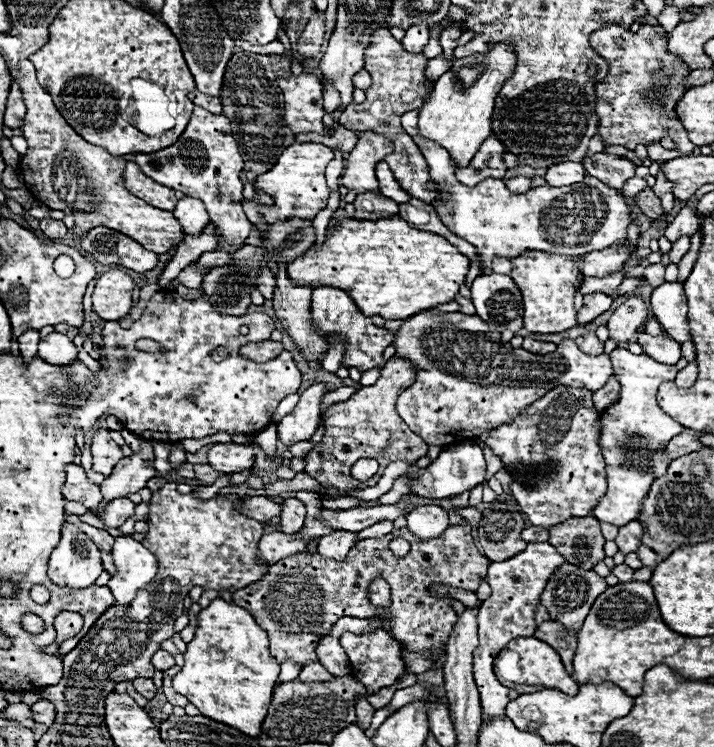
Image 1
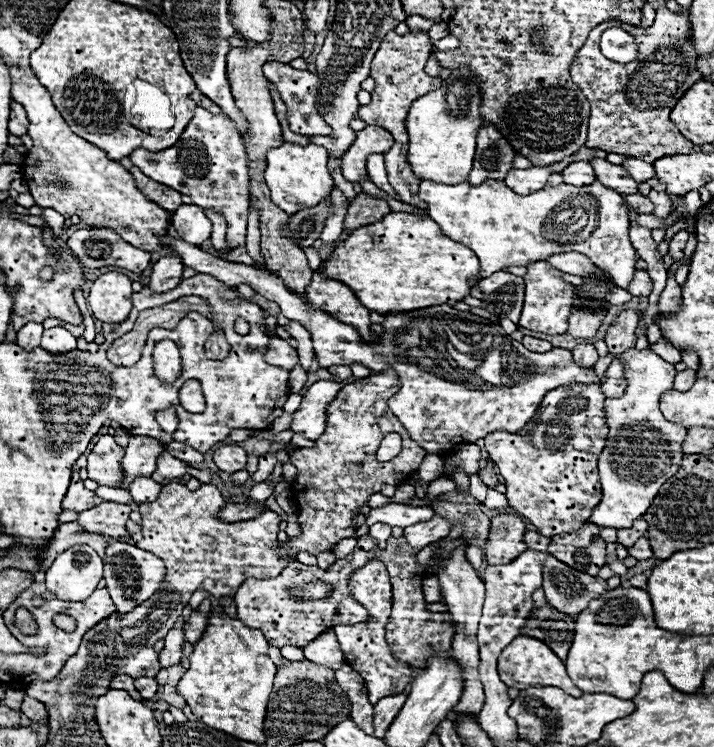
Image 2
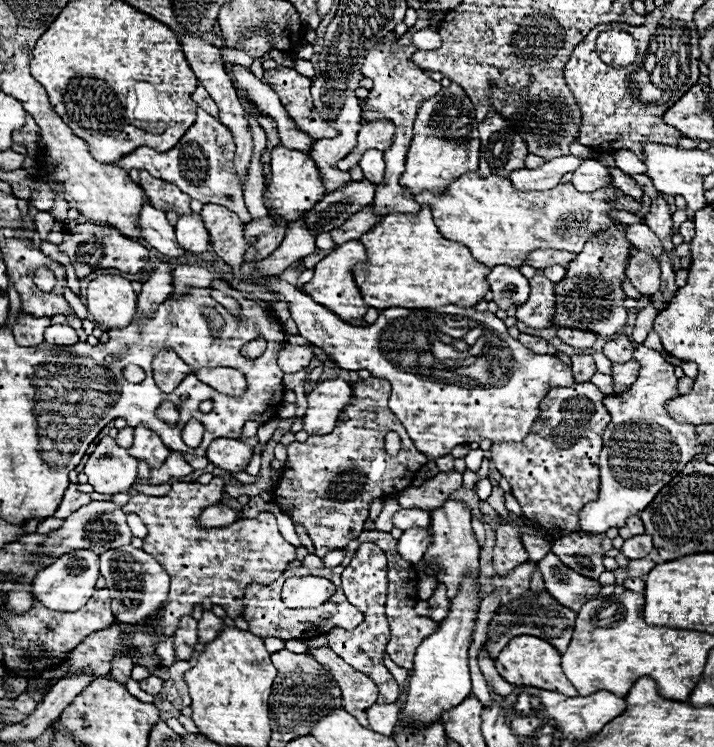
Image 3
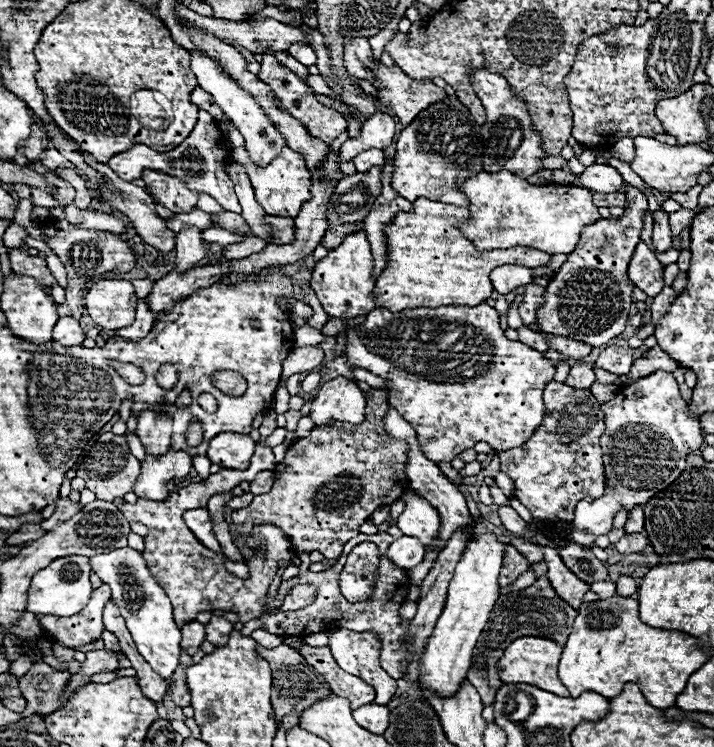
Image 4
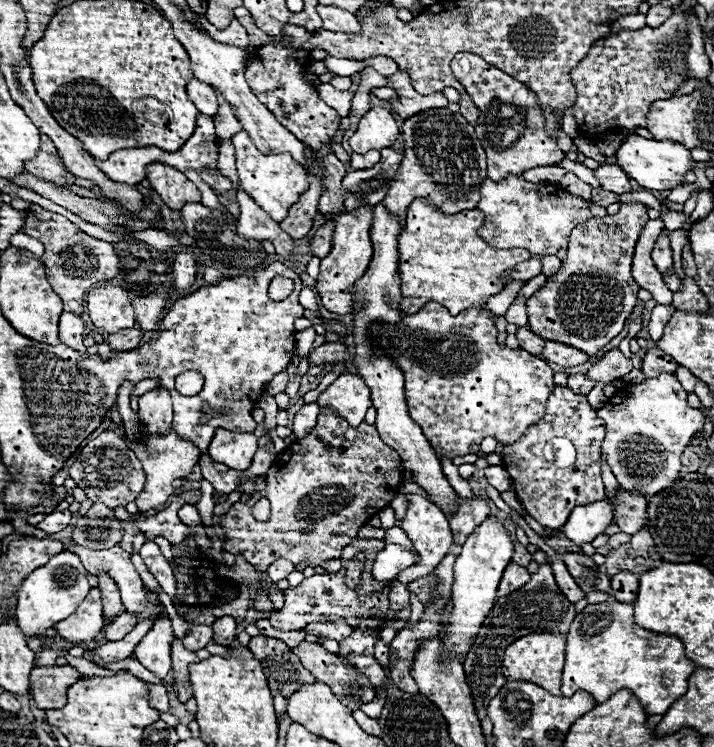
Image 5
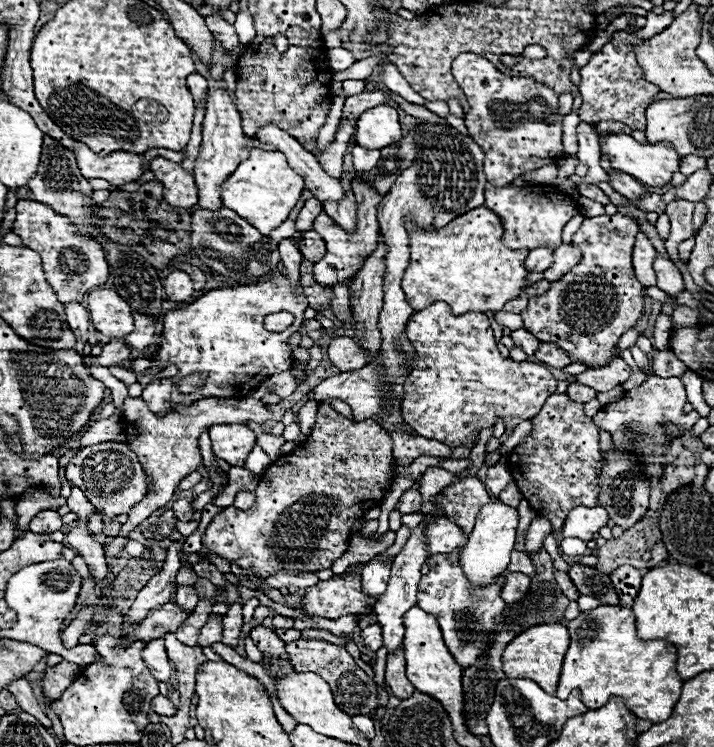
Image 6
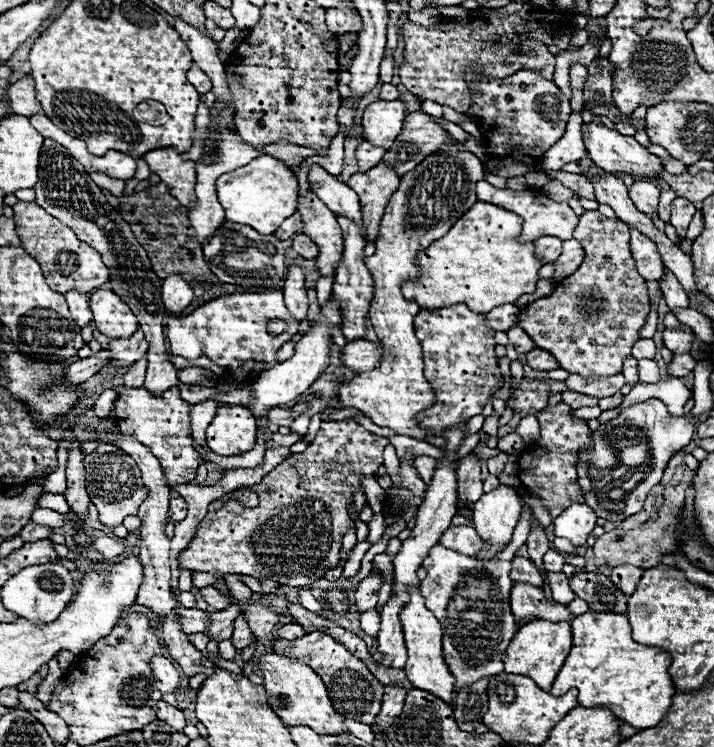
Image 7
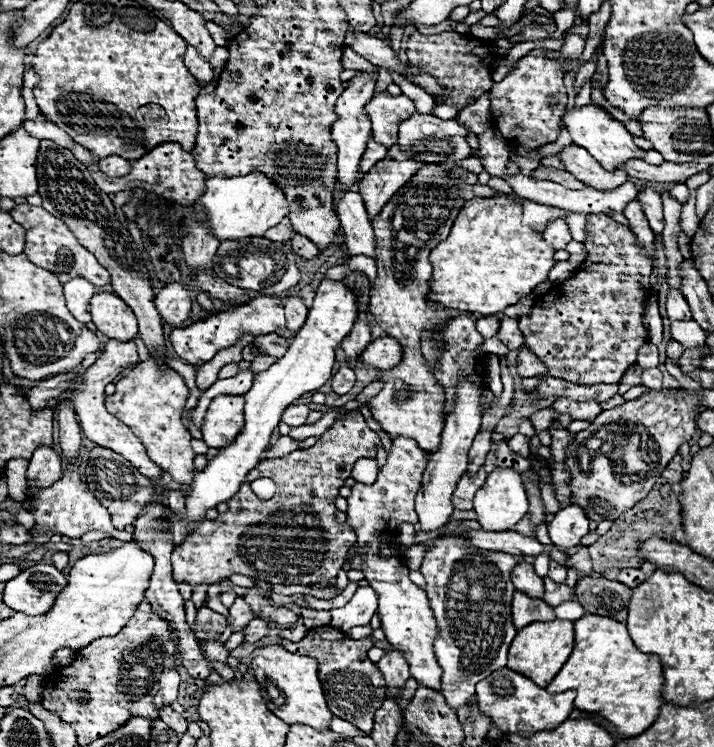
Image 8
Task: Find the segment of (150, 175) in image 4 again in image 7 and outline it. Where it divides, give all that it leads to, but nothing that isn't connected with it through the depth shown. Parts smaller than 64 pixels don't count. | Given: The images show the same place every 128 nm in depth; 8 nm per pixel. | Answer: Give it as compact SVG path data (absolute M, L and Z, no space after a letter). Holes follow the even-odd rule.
M158 148L144 154L150 170L160 176L170 194L184 206L196 200L194 184L196 184L196 162L184 160L180 152L174 148Z

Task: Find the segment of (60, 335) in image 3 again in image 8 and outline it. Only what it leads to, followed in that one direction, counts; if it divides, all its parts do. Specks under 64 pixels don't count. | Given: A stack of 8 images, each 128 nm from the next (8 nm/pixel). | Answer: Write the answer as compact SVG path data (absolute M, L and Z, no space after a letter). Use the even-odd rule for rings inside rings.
M72 278L70 282L64 284L64 296L66 296L68 310L74 314L74 318L78 318L84 324L90 322L88 302L94 294L96 294L96 286L88 282L86 278Z

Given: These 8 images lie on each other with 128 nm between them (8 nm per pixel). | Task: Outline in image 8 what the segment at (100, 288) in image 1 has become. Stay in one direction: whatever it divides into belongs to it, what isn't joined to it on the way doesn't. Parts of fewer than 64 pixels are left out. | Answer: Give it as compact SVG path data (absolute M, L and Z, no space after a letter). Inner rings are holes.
M102 292L92 298L92 322L112 340L130 342L138 336L136 316L132 314L130 306L116 298L116 294Z

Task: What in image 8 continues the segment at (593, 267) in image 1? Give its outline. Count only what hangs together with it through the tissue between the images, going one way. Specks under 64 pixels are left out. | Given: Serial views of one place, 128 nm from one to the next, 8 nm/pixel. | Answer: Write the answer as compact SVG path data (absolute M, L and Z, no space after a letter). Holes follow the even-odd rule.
M498 194L492 198L470 198L460 210L450 236L440 242L430 254L432 262L432 286L428 292L430 302L440 302L446 308L478 312L482 316L490 316L502 312L504 308L516 304L520 298L528 296L540 282L546 280L550 268L556 266L554 248L544 242L542 232L532 230L522 224L522 204L514 194Z

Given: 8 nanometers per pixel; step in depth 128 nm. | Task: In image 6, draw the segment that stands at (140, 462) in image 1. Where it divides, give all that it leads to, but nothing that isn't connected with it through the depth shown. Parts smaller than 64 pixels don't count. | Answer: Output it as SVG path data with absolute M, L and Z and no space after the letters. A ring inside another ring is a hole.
M156 378L144 386L142 398L148 402L148 408L154 414L164 414L170 406L170 392L172 392L172 378Z

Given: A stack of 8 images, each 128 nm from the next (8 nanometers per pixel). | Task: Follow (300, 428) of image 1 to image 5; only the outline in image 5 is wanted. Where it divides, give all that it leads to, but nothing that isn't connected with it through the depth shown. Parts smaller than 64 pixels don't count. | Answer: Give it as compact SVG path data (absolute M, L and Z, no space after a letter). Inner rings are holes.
M342 374L318 396L320 408L332 408L344 416L350 426L358 426L364 420L366 410L372 406L370 390L358 374Z

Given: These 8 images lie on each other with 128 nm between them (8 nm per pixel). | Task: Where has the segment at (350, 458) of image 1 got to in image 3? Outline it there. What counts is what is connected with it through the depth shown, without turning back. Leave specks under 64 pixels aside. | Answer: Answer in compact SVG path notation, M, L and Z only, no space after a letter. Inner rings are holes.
M370 378L360 380L352 388L354 402L346 406L330 434L310 436L304 444L292 442L288 446L288 460L272 494L276 506L306 528L320 558L358 538L368 520L370 504L376 498L388 498L406 490L416 470L428 462L408 438L400 420L388 410L388 382ZM392 430L400 434L400 452L396 456L388 456L384 448L384 436Z

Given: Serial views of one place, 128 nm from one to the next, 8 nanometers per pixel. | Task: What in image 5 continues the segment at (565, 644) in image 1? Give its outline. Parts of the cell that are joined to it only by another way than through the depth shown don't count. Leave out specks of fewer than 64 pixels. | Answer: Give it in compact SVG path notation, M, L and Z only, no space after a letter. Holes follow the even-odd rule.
M542 564L538 568L538 572L532 574L528 584L524 584L518 592L512 592L510 596L500 598L494 604L492 612L486 616L486 620L484 620L470 652L466 654L466 660L464 660L466 680L468 680L470 690L472 690L474 708L476 708L480 722L486 718L486 708L488 708L490 700L498 694L500 686L504 686L504 682L506 682L506 678L502 674L502 652L504 652L504 648L508 644L512 644L514 640L528 636L528 634L552 632L552 634L564 634L566 636L574 616L576 616L574 604L558 588L550 564Z

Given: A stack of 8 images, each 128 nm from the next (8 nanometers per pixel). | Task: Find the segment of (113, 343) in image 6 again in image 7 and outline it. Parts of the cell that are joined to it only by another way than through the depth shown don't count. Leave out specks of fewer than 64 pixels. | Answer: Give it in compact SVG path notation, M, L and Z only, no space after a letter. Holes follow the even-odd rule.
M100 350L96 352L94 356L90 358L82 358L82 360L76 360L72 362L64 374L62 374L62 380L70 386L78 386L82 382L86 382L88 378L92 378L100 368L104 368L108 364L108 352L106 350Z

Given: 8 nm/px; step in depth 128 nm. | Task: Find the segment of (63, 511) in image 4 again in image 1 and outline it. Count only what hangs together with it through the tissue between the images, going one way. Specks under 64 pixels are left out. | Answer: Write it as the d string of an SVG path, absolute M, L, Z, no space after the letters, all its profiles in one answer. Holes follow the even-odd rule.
M78 464L66 466L66 482L62 488L62 494L66 500L74 500L84 504L90 512L96 512L98 504L102 502L100 488L86 478L86 470Z

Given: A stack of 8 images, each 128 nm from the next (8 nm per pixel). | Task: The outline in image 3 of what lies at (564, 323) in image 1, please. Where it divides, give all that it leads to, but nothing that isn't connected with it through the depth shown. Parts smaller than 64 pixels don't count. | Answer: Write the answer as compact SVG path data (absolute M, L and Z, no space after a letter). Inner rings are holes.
M542 270L534 278L530 278L530 298L524 306L518 308L516 318L530 328L548 328L548 318L552 316L554 282L550 282Z

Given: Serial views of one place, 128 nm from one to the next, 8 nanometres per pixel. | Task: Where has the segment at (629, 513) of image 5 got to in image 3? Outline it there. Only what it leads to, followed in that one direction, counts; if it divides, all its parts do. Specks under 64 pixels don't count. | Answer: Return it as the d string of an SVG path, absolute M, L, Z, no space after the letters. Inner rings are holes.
M630 516L626 520L626 526L620 528L620 536L622 538L632 538L632 536L638 536L638 534L644 534L644 524L642 524L640 516Z

